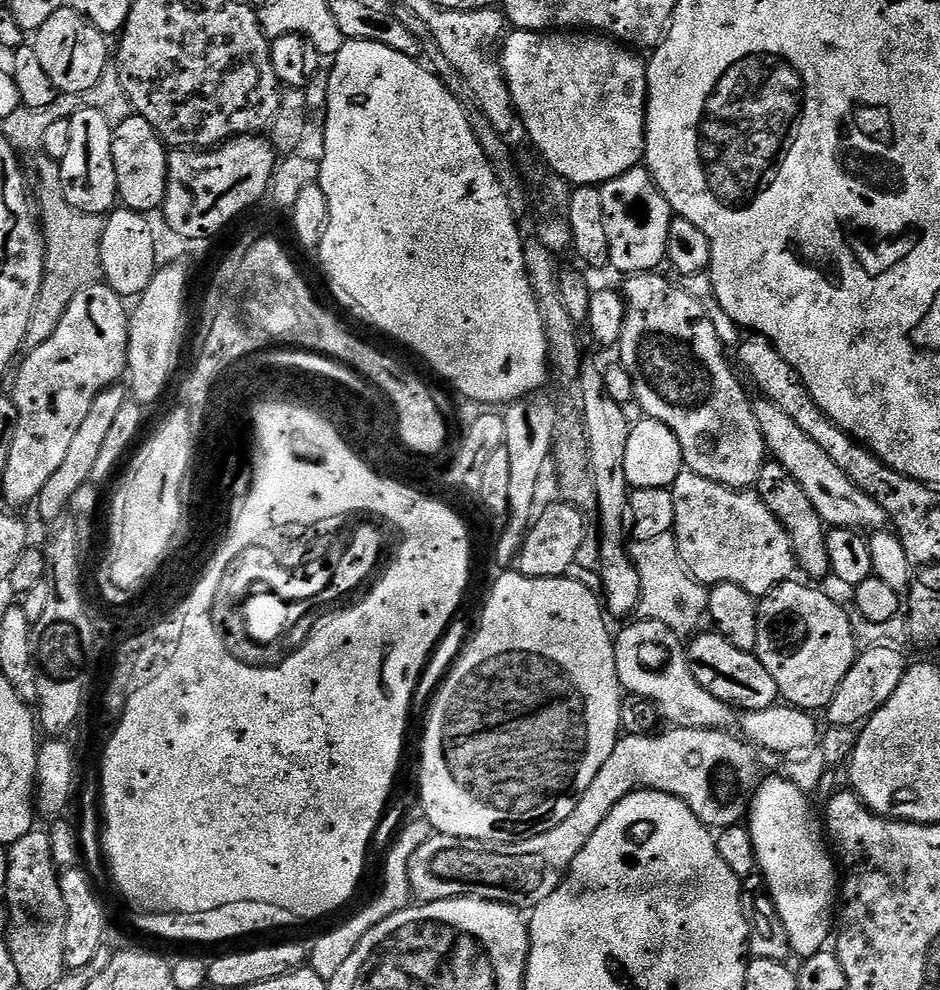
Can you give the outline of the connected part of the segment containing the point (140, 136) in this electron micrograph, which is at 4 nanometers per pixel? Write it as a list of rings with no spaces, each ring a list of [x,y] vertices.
[[[135,114],[115,125],[112,133],[112,153],[119,203],[130,211],[141,214],[149,214],[148,212],[155,208],[157,211],[169,195],[169,149],[154,130],[154,126],[150,126],[146,118]]]

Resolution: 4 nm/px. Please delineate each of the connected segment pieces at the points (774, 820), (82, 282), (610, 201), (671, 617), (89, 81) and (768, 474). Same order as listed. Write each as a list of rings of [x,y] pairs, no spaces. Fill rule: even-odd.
[[[777,774],[769,780],[768,777],[761,779],[755,794],[752,795],[746,817],[746,827],[754,838],[756,866],[762,873],[763,887],[776,908],[778,918],[782,918],[782,926],[786,926],[786,934],[790,936],[793,953],[801,958],[825,951],[827,944],[824,943],[827,942],[828,935],[830,940],[834,932],[834,905],[838,900],[837,861],[830,851],[830,844],[821,821],[817,813],[816,816],[812,813],[812,804],[808,800],[811,799],[801,788],[794,786],[783,775]]]
[[[45,154],[35,157],[36,176],[40,179],[40,196],[38,192],[38,210],[42,215],[42,227],[46,253],[44,255],[44,281],[30,318],[28,333],[24,339],[29,349],[37,348],[54,334],[62,322],[70,302],[84,288],[97,283],[103,277],[100,243],[106,223],[104,216],[95,216],[78,210],[66,202],[62,180],[56,180],[56,163]]]
[[[637,166],[631,168],[626,174],[608,180],[600,188],[602,194],[602,210],[606,218],[606,238],[610,242],[608,263],[623,274],[639,274],[641,272],[656,272],[659,264],[665,263],[668,251],[666,238],[670,238],[670,222],[674,213],[668,200],[660,193],[656,178],[648,171],[647,167]]]
[[[667,532],[651,542],[635,542],[630,551],[640,579],[639,619],[662,622],[662,626],[670,626],[670,630],[678,634],[695,633],[701,627],[699,624],[705,623],[708,614],[709,589],[698,583],[690,570],[686,570],[678,554],[675,535]]]
[[[70,6],[58,10],[58,14],[53,14],[46,26],[42,26],[34,34],[34,47],[38,58],[42,62],[42,67],[46,69],[46,74],[50,74],[50,82],[54,82],[57,93],[82,93],[88,91],[95,86],[102,78],[104,71],[110,64],[110,48],[108,52],[108,44],[105,33],[97,30],[89,20],[82,18]]]
[[[775,462],[765,463],[764,469],[760,471],[760,476],[755,482],[754,490],[760,495],[762,502],[766,502],[766,510],[770,510],[770,514],[774,514],[774,518],[778,518],[780,525],[790,534],[797,569],[801,573],[804,571],[809,576],[807,579],[812,582],[829,579],[830,553],[826,551],[828,532],[823,518],[810,503],[806,490],[802,490],[802,486],[798,486],[798,482],[792,475]]]

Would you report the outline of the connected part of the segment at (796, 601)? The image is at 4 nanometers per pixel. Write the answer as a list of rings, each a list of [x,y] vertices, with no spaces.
[[[795,579],[786,580],[777,588],[771,588],[759,601],[758,642],[754,655],[762,662],[762,666],[766,666],[766,670],[770,670],[770,678],[774,678],[785,705],[816,714],[819,708],[820,711],[827,709],[838,686],[842,686],[846,670],[850,670],[858,655],[858,641],[845,609],[840,609],[826,593],[819,592],[816,589],[819,587],[796,583]]]

